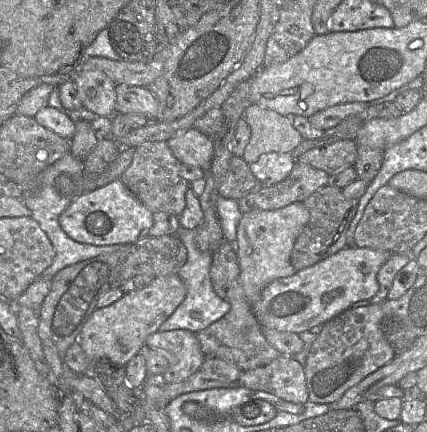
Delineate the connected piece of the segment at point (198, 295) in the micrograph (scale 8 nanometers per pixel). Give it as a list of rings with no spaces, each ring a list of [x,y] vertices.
[[[181,226],[177,231],[178,237],[188,251],[187,261],[178,273],[186,287],[187,294],[184,301],[177,307],[174,313],[159,327],[159,331],[161,332],[182,329],[197,333],[222,318],[230,310],[229,302],[220,298],[212,287],[210,269],[213,254],[198,249],[196,234],[197,229],[187,229]]]

